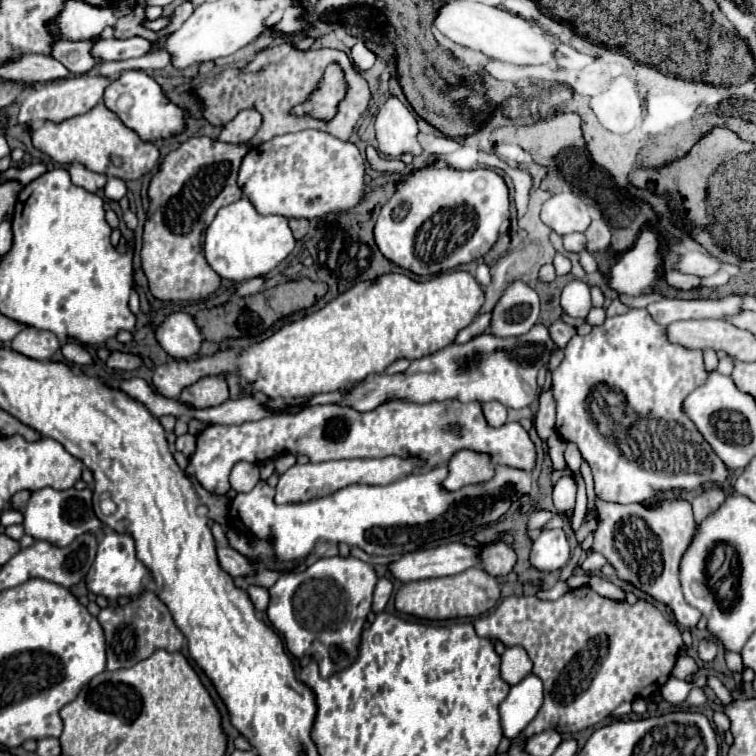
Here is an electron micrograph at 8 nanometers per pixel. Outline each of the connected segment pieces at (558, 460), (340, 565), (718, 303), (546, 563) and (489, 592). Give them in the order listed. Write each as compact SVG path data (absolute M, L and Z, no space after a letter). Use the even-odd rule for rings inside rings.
M553 434L549 440L549 458L551 458L551 464L557 468L557 470L567 470L567 462L563 458L563 450L567 446L567 442L559 436L559 434Z
M321 558L303 572L279 576L279 580L269 588L271 600L267 606L267 616L273 628L283 634L285 646L293 656L311 656L319 664L321 676L331 676L347 668L347 658L333 662L329 646L335 646L339 654L359 652L361 632L371 612L375 584L375 568L359 558Z
M729 294L725 298L719 300L679 300L679 298L663 298L659 302L653 302L647 306L649 314L653 316L653 320L657 324L671 324L671 322L679 322L679 320L691 320L691 318L727 318L727 316L737 316L743 312L741 304L743 304L745 294Z
M563 528L543 530L539 538L533 542L531 564L537 570L561 570L571 558L569 540Z
M473 566L463 570L461 574L445 576L445 578L429 578L407 582L395 594L395 608L405 614L413 614L425 620L451 620L451 618L475 618L499 602L499 584L497 580L485 572L481 566Z

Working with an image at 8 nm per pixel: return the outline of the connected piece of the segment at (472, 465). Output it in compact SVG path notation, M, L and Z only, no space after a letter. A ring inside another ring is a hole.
M457 450L447 462L447 478L443 488L447 492L457 492L469 484L485 484L495 476L495 464L491 454L475 450Z

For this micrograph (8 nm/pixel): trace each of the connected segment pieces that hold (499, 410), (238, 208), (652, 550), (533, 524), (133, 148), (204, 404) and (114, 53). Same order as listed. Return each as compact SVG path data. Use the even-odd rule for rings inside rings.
M501 402L483 404L483 414L489 426L503 426L507 422L507 408Z
M249 198L221 208L205 232L205 258L209 266L227 280L245 282L277 268L295 248L295 238L285 216L263 216Z
M675 498L661 502L659 508L651 510L641 504L607 504L597 500L597 508L603 522L599 526L595 520L581 524L577 540L583 540L591 530L595 530L593 550L601 552L615 566L619 578L645 590L651 598L665 602L673 610L675 620L681 626L695 628L701 618L701 612L685 602L679 582L679 564L695 538L695 526L697 526L691 512L691 504L687 500ZM659 560L661 560L661 574L659 574Z
M546 510L532 511L528 517L527 529L532 531L535 529L544 529L544 526L555 515Z
M97 104L93 110L59 124L47 120L41 128L33 130L31 140L37 150L51 156L59 164L81 162L93 172L101 172L105 176L115 176L121 180L137 180L145 176L155 168L159 160L157 146L151 142L141 142L137 134L129 130L105 104Z
M203 376L201 380L197 380L195 384L183 388L183 392L179 394L179 402L183 402L189 408L211 408L211 406L219 406L229 398L229 390L223 378L219 376Z
M131 36L131 38L125 38L125 40L99 40L95 46L93 46L93 54L105 62L109 60L127 60L127 58L139 58L139 56L145 56L153 50L165 50L165 40L167 36L163 38L157 38L155 42L149 40L149 38L143 38L143 36Z

